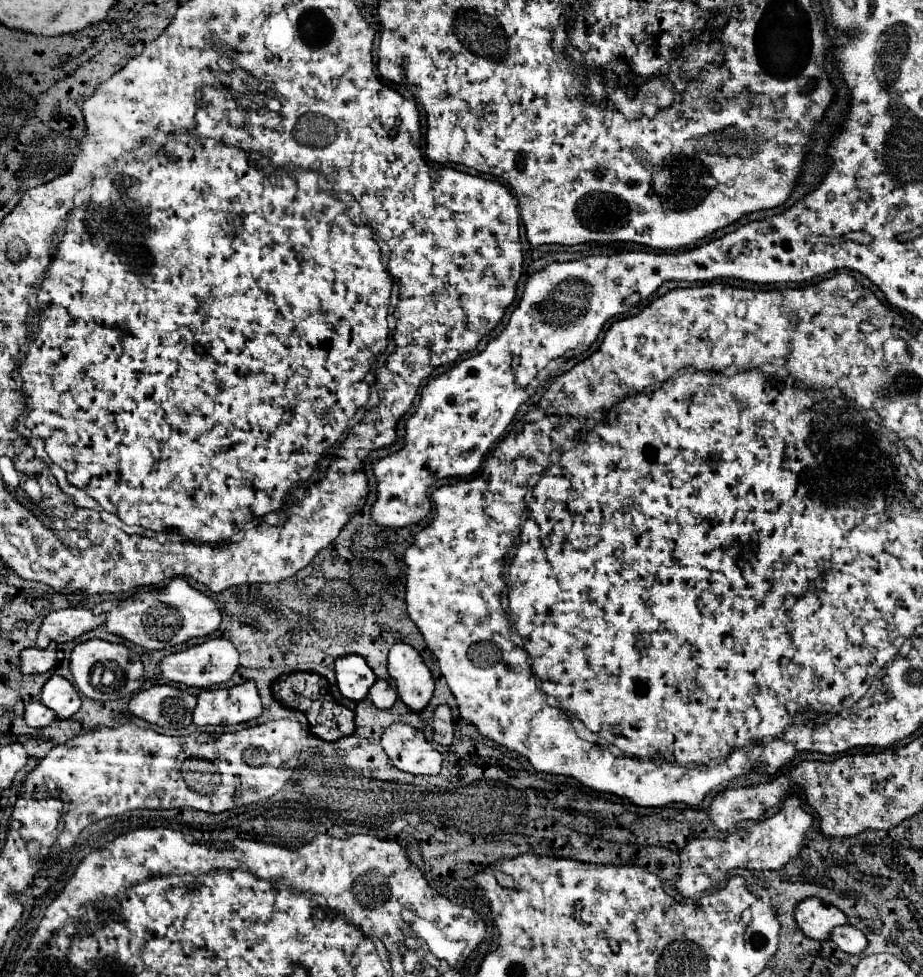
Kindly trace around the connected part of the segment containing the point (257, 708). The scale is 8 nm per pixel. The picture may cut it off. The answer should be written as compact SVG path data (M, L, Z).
M244 681L238 687L202 691L194 709L196 725L238 725L262 715L262 703L254 681Z

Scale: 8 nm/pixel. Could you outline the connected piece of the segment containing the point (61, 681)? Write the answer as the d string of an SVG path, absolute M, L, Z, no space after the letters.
M52 675L46 681L42 689L42 703L50 707L58 719L68 719L80 709L78 691L74 689L74 685L68 679L60 675Z

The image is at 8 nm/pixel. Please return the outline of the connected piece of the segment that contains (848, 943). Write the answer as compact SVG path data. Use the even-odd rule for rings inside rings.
M842 925L842 927L836 927L832 931L832 937L830 937L842 951L850 953L850 955L858 955L866 949L868 945L868 939L864 937L862 931L858 931L856 927L852 925Z

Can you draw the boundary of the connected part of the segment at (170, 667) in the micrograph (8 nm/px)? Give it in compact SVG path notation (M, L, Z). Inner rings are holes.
M210 639L206 643L192 645L192 647L184 649L184 651L178 651L178 653L162 657L158 667L160 667L162 677L166 681L176 681L176 683L184 683L188 687L206 689L206 687L214 687L214 685L226 683L236 673L236 669L238 669L238 651L226 639Z

